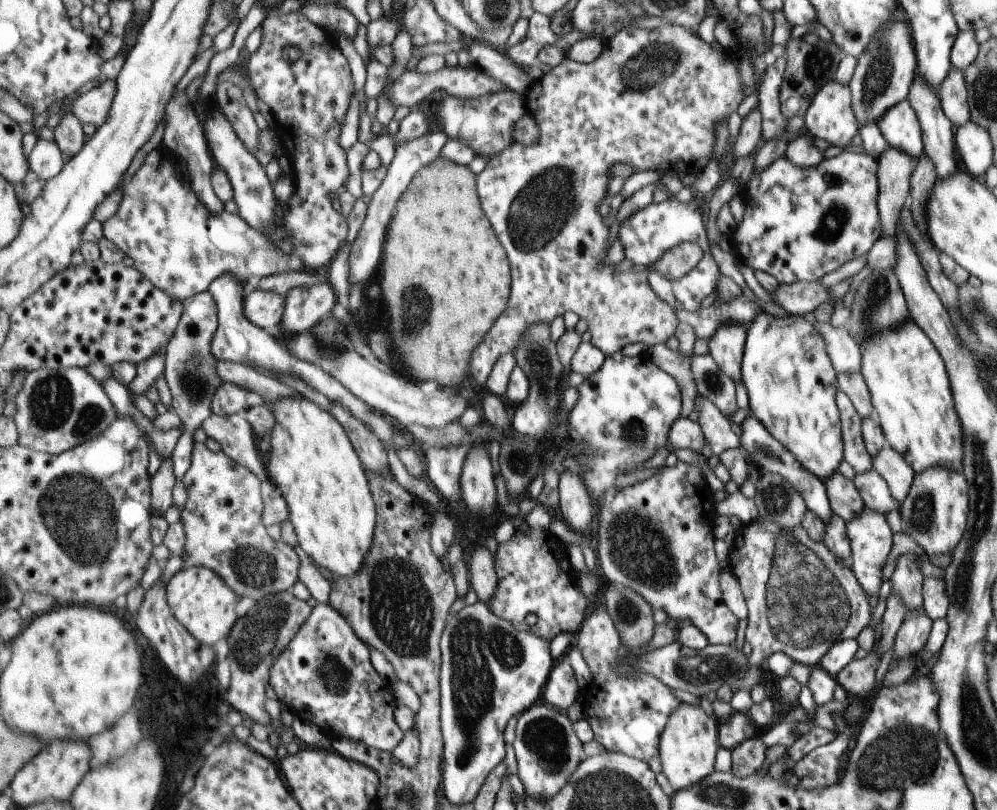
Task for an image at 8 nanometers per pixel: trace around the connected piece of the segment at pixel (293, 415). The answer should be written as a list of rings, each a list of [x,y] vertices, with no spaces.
[[[307,397],[282,398],[273,404],[275,428],[271,434],[271,454],[268,466],[272,484],[282,491],[290,510],[290,522],[297,534],[299,546],[332,574],[352,577],[362,569],[366,556],[374,545],[378,511],[365,464],[359,458],[346,428],[318,403]]]

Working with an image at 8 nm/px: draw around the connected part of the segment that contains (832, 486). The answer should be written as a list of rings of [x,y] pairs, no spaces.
[[[838,471],[823,482],[830,510],[846,522],[864,506],[853,481],[843,477]]]

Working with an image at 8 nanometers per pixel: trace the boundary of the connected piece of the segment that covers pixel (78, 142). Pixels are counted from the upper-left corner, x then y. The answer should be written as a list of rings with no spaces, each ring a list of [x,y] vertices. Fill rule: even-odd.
[[[69,111],[67,115],[64,115],[53,132],[55,134],[55,141],[60,146],[67,160],[79,154],[86,144],[83,123],[73,112]]]

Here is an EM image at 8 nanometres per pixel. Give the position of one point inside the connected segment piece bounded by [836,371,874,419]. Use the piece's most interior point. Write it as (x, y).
(852, 385)

